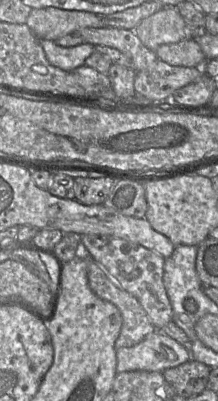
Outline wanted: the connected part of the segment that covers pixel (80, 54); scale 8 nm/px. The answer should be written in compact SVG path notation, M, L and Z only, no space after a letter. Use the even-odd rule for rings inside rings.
M40 40L40 44L48 62L67 72L83 66L86 59L95 51L95 46L88 42L74 47L62 47L50 40Z

